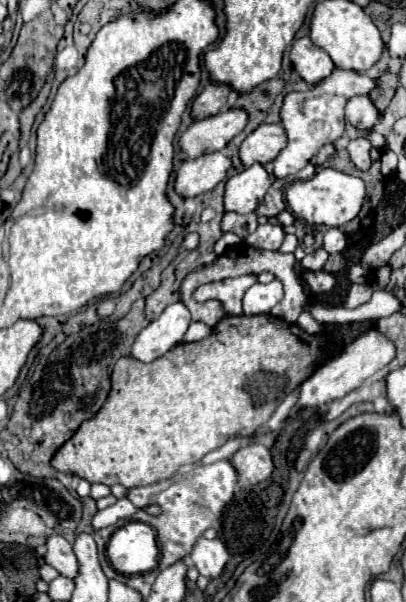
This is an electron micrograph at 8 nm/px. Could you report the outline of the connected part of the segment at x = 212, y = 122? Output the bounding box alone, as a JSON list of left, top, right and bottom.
[180,109,248,157]

